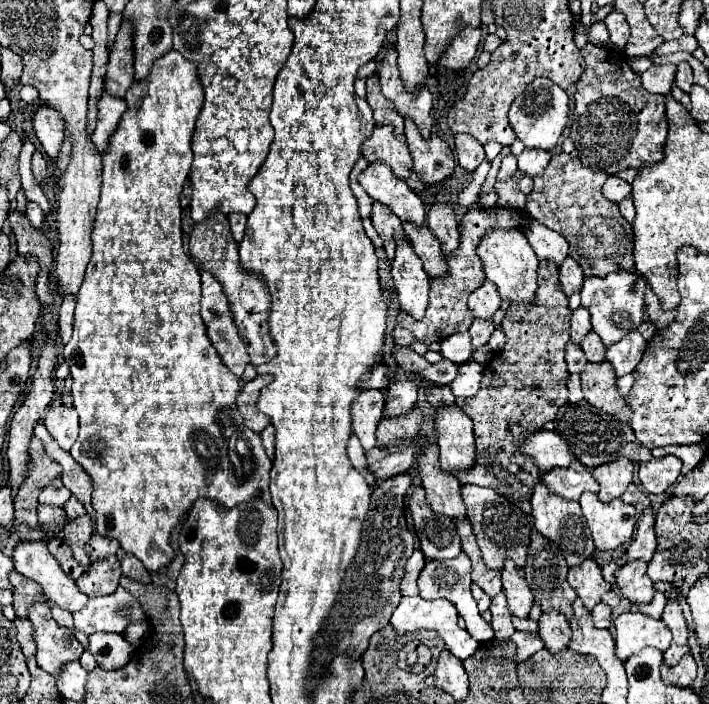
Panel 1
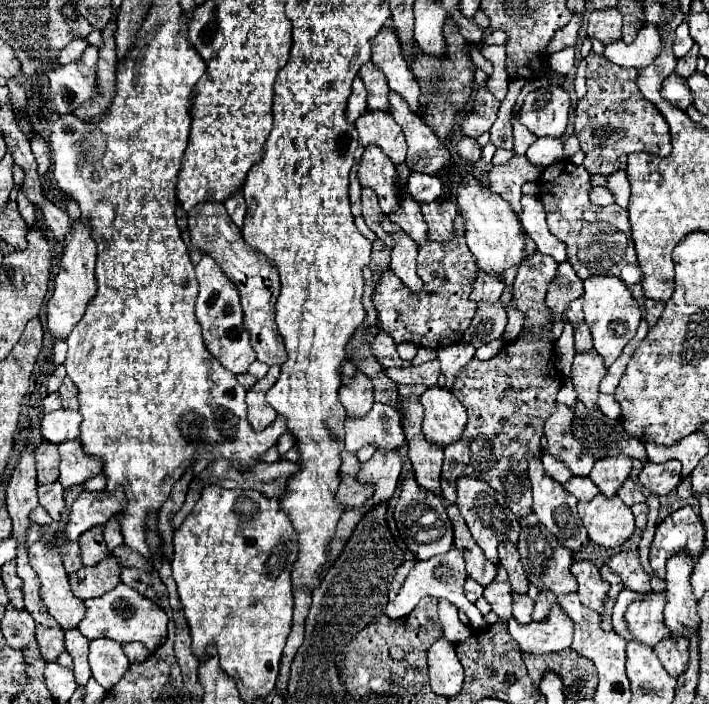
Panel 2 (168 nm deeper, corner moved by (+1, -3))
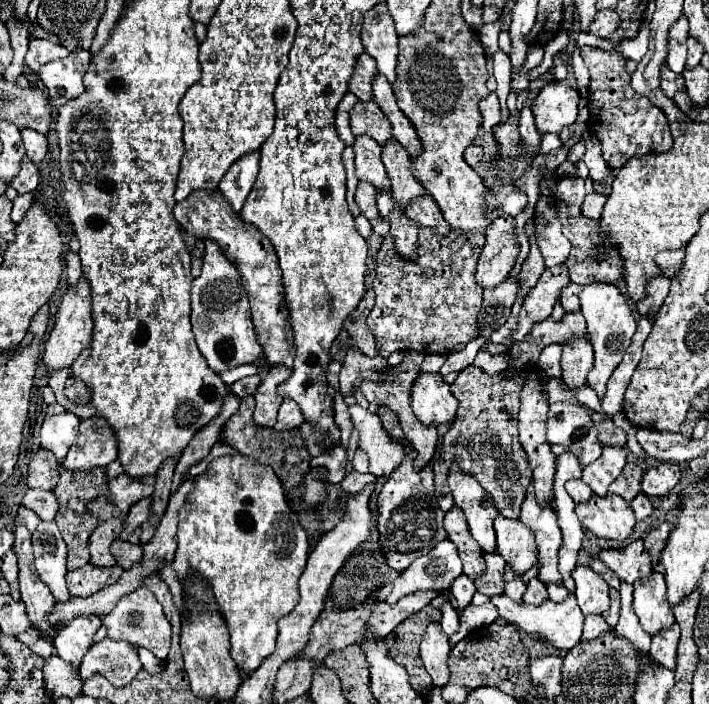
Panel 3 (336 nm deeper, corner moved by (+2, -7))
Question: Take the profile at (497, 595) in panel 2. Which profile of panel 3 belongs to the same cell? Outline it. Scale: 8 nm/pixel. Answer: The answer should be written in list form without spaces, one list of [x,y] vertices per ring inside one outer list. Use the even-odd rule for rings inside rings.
[[[486,553],[484,561],[486,561],[486,575],[474,581],[476,589],[488,597],[502,595],[504,593],[504,567],[506,567],[504,559],[498,553]]]

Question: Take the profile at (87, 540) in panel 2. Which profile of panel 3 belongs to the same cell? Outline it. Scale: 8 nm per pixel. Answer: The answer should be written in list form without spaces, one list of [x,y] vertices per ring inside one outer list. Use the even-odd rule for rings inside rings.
[[[112,519],[112,521],[106,521],[106,523],[96,527],[96,531],[90,535],[90,541],[88,541],[90,563],[92,565],[96,565],[96,567],[116,565],[116,561],[110,553],[110,545],[120,531],[122,531],[122,521],[120,519]]]

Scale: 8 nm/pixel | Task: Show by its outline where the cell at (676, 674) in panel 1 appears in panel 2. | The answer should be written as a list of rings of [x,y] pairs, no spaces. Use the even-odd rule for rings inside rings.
[[[667,637],[667,639],[663,639],[663,643],[655,645],[655,653],[669,675],[679,677],[685,671],[687,661],[689,661],[687,645],[689,645],[687,637],[679,637],[679,639]]]

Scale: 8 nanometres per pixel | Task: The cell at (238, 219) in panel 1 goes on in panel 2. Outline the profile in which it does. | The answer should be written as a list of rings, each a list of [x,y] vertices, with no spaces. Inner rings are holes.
[[[239,191],[239,195],[231,195],[231,199],[225,199],[225,209],[227,209],[229,217],[233,219],[233,223],[237,227],[243,227],[243,219],[245,219],[245,199],[243,199],[243,191]]]

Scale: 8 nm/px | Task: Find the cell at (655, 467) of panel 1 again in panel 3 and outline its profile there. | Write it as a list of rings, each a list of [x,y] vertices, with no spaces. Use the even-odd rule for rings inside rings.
[[[656,463],[644,473],[642,493],[664,497],[676,487],[676,483],[680,481],[680,475],[682,471],[678,463]]]

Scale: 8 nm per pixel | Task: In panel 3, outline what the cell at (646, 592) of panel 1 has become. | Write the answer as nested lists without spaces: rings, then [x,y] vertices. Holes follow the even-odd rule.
[[[640,539],[620,549],[602,551],[600,561],[604,561],[620,577],[620,581],[626,583],[646,581],[652,575],[650,555],[644,549],[644,543]]]

